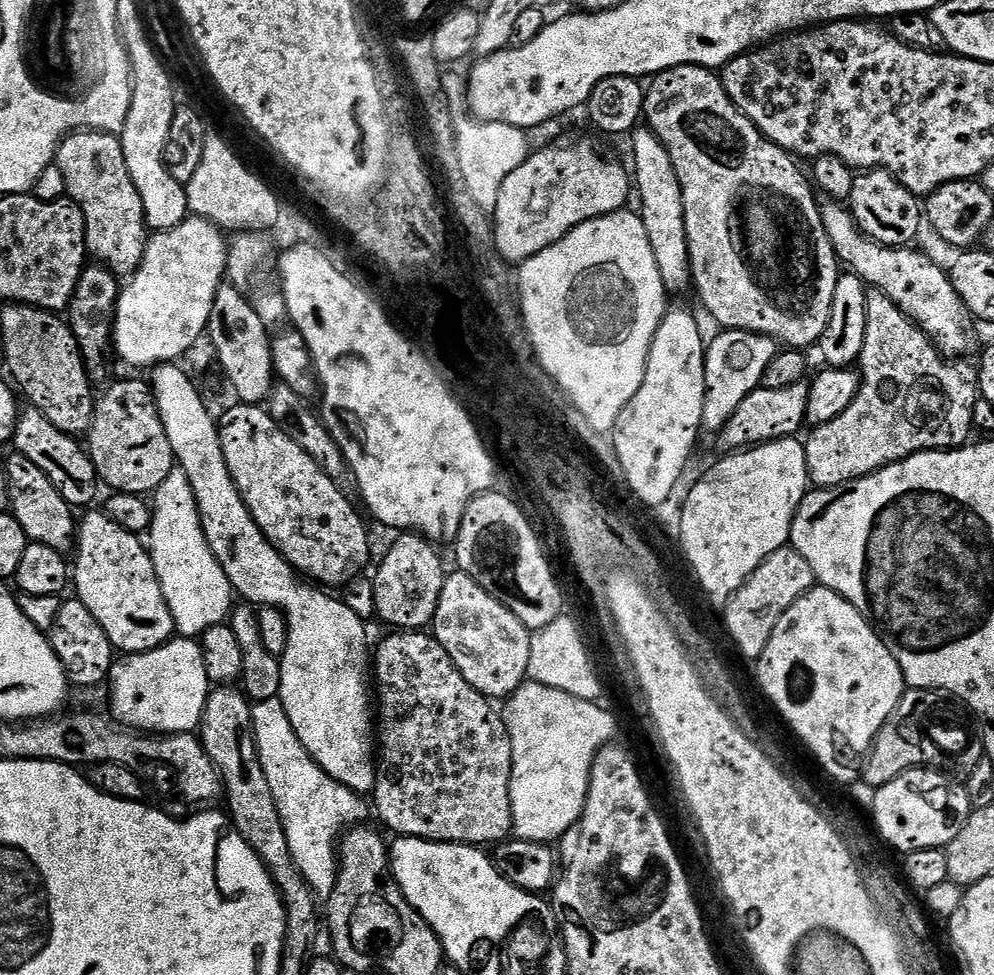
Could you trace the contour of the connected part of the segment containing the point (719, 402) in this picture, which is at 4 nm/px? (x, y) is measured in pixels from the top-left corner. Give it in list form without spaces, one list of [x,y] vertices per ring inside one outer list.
[[[724,330],[707,341],[704,353],[704,373],[706,374],[706,394],[702,406],[702,428],[705,433],[719,434],[730,422],[734,410],[755,388],[760,387],[762,373],[770,366],[770,358],[778,351],[776,341],[769,336],[759,336],[756,332]]]

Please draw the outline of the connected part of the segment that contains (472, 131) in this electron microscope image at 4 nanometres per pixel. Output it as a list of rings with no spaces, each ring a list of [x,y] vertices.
[[[457,115],[455,123],[454,157],[458,160],[462,170],[462,178],[466,182],[469,194],[480,198],[484,192],[484,184],[499,185],[502,174],[507,174],[514,167],[515,158],[524,158],[529,155],[528,140],[525,129],[515,128],[502,122],[485,124],[471,115]]]

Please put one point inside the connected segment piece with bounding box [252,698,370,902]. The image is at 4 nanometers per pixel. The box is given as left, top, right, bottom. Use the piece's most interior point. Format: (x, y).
(315, 810)

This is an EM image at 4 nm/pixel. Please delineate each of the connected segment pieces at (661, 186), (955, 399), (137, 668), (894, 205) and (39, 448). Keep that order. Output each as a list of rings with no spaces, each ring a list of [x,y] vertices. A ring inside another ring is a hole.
[[[637,127],[631,133],[631,140],[634,188],[635,191],[636,188],[640,191],[638,215],[646,226],[646,238],[650,238],[650,250],[654,250],[654,258],[658,262],[662,282],[669,293],[689,291],[692,275],[688,269],[684,203],[678,174],[674,174],[674,162],[670,162],[670,154],[666,150],[666,146],[662,146],[662,142],[653,134],[651,128]],[[634,167],[636,167],[636,172]]]
[[[872,290],[866,302],[866,342],[862,342],[862,354],[858,361],[860,389],[838,417],[811,429],[808,440],[803,441],[808,467],[808,479],[817,489],[843,488],[854,480],[874,474],[891,464],[912,456],[915,452],[934,452],[965,447],[968,435],[974,432],[972,419],[978,399],[978,376],[968,362],[949,362],[940,355],[913,320],[886,294]]]
[[[173,638],[160,648],[117,659],[112,666],[111,684],[111,719],[144,734],[195,733],[210,691],[202,650],[192,638]]]
[[[885,168],[864,170],[856,176],[850,197],[850,211],[856,225],[872,240],[887,248],[903,248],[913,243],[912,239],[922,228],[922,204],[916,195],[895,180]]]
[[[28,406],[21,411],[20,418],[16,421],[15,444],[15,451],[30,458],[30,462],[34,462],[34,466],[38,466],[38,470],[42,470],[42,474],[46,474],[50,482],[54,482],[60,497],[71,504],[73,509],[80,510],[84,507],[87,509],[92,506],[87,504],[92,504],[96,500],[98,477],[96,468],[92,465],[92,457],[88,455],[77,437],[68,436],[62,430],[58,430],[58,426],[54,426],[54,422],[46,418],[46,414]]]

